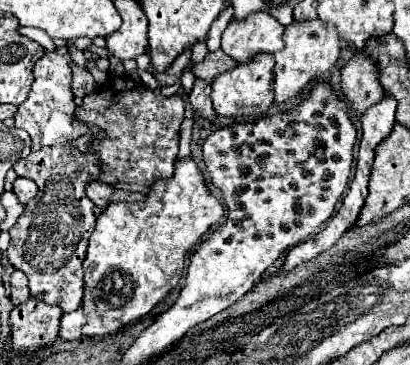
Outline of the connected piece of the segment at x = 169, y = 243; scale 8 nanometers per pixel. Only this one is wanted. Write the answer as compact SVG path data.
M187 158L183 162L175 160L175 174L169 180L159 180L151 186L145 202L113 202L97 218L97 226L89 238L87 256L83 260L85 270L85 296L83 310L87 324L83 326L83 336L107 336L117 332L129 322L149 314L155 304L159 304L181 280L185 270L185 258L189 250L201 242L201 238L223 218L223 204L213 198L203 182L197 164Z

